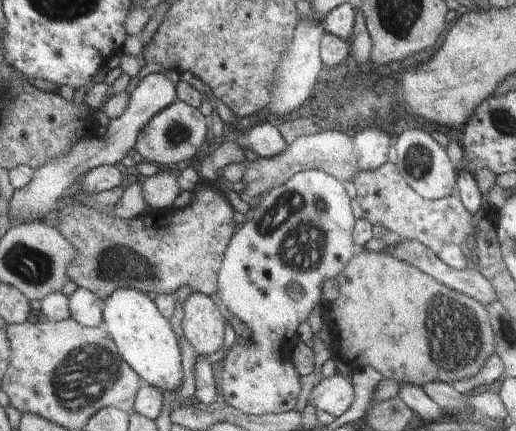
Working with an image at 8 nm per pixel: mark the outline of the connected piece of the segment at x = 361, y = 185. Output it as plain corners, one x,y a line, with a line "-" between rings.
389,161
372,171
361,171
354,174
352,180
356,192
357,204
364,212
364,219
372,225
376,222
382,224
389,232
395,232
403,241
417,241
423,246
437,254
443,245
467,244
469,236
473,236
476,227
471,221
472,214
463,206
458,196
451,195
442,199
427,200
419,196
414,190
411,190
407,183
401,178
399,171

